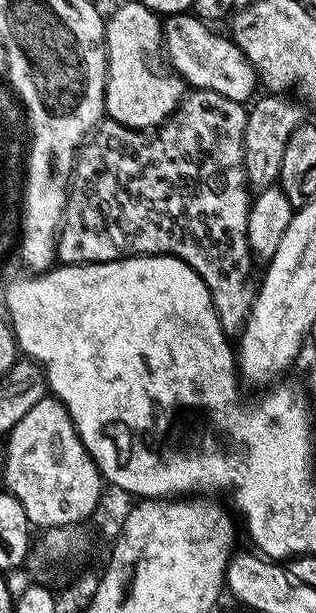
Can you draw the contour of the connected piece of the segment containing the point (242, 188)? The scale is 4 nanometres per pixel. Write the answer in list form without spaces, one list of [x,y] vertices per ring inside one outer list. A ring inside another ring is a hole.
[[[194,90],[185,97],[177,115],[168,120],[158,131],[155,131],[151,135],[155,135],[151,140],[142,140],[143,133],[141,131],[118,126],[113,129],[115,132],[110,132],[103,138],[102,145],[99,148],[88,149],[89,147],[87,147],[77,157],[72,177],[72,187],[68,192],[68,203],[64,209],[64,223],[61,225],[60,233],[56,238],[56,256],[62,259],[59,261],[63,265],[108,264],[114,260],[127,260],[130,257],[154,256],[171,256],[177,260],[182,260],[192,270],[196,270],[198,277],[208,286],[214,309],[218,312],[218,320],[222,324],[222,331],[226,333],[227,337],[237,337],[241,333],[242,327],[246,325],[256,295],[256,288],[252,283],[252,268],[250,267],[252,253],[250,243],[246,237],[246,223],[248,222],[248,214],[252,203],[251,197],[249,195],[246,197],[246,192],[248,193],[248,181],[244,167],[246,151],[242,148],[244,146],[244,134],[246,133],[247,115],[247,109],[237,100],[224,98],[215,92]],[[230,274],[242,274],[242,282],[226,282],[224,276],[230,276]]]

